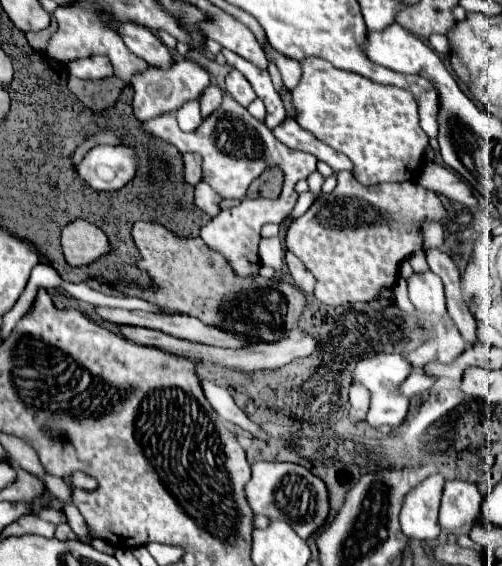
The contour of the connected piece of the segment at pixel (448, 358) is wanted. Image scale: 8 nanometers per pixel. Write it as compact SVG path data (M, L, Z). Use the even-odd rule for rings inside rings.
M446 318L446 328L442 338L426 340L418 350L408 354L408 360L420 370L428 362L454 362L466 350L466 340L460 336L452 318Z

